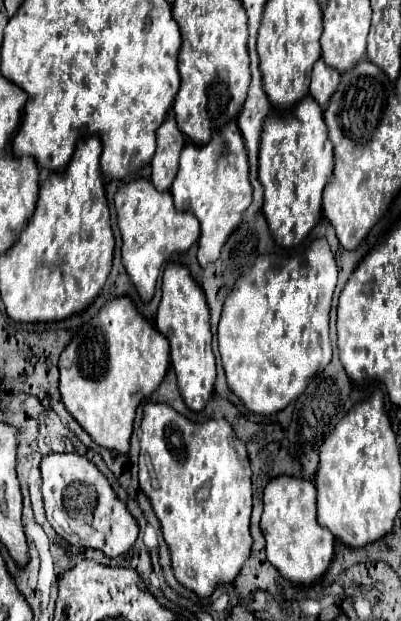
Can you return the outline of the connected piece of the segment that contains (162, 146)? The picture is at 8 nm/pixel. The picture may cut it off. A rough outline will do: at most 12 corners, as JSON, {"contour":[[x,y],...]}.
{"contour":[[168,115],[156,131],[152,183],[168,191],[186,139]]}

